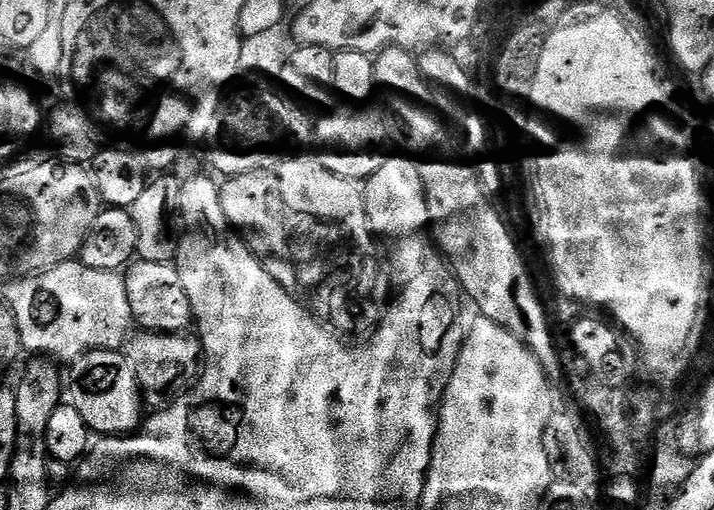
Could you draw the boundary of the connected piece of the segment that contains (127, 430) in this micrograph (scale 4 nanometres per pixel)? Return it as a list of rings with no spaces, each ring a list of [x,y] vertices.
[[[89,352],[82,364],[88,369],[76,384],[74,403],[78,414],[86,418],[86,426],[101,437],[122,436],[135,433],[141,427],[142,393],[131,363],[115,352]]]

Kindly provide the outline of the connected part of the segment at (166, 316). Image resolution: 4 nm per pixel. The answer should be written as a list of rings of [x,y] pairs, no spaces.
[[[137,259],[128,265],[123,277],[126,282],[126,292],[130,298],[133,321],[143,331],[184,334],[193,327],[194,317],[190,298],[186,294],[186,286],[182,286],[182,278],[175,263],[162,264]]]

